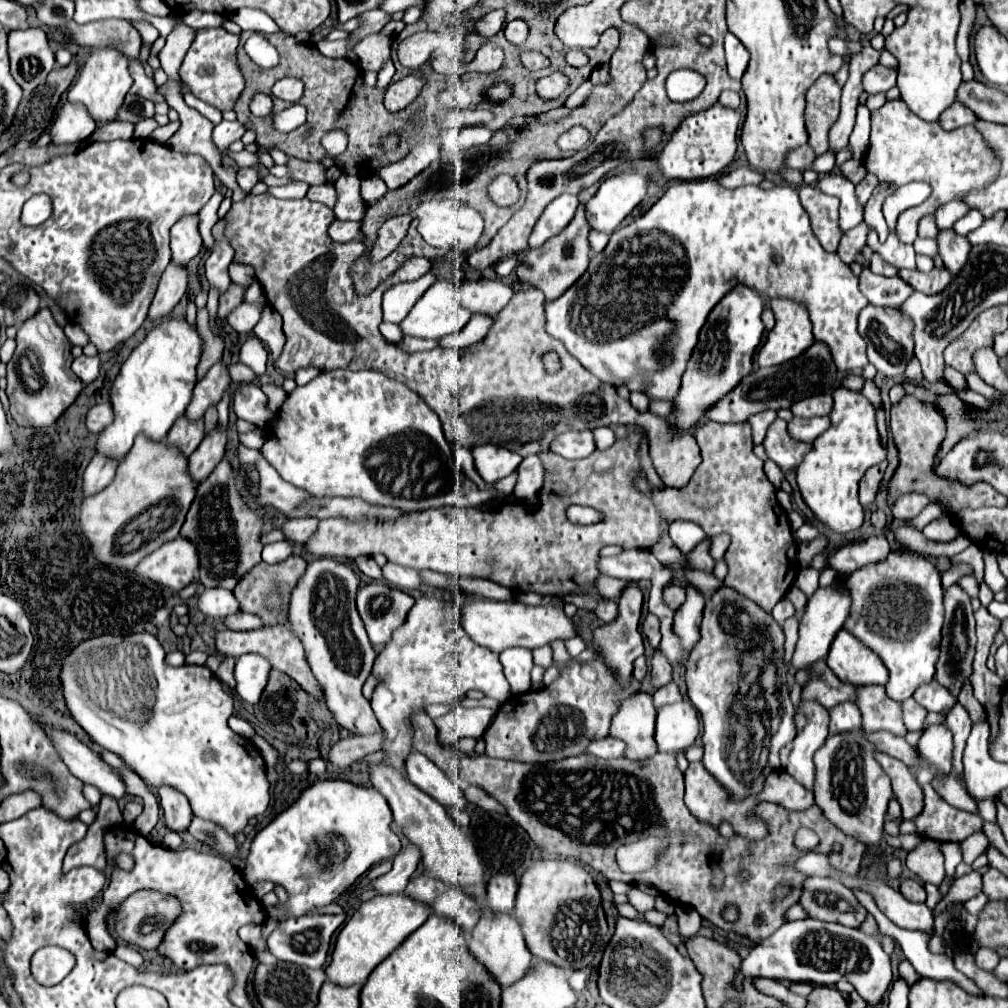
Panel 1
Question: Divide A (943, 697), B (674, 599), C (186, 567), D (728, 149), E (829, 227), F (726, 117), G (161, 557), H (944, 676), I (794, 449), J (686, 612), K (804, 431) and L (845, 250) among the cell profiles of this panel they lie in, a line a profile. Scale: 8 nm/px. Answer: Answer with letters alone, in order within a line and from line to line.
A
B
C G
D F
E
H
I
J
K
L

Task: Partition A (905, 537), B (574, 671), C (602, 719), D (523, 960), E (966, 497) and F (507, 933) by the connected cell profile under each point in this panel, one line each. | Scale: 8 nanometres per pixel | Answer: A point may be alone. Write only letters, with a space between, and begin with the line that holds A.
A
B C
D F
E

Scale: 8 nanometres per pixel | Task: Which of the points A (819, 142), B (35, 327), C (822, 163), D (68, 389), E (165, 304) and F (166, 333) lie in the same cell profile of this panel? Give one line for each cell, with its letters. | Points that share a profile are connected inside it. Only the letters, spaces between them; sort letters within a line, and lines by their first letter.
A
B D
C
E
F

